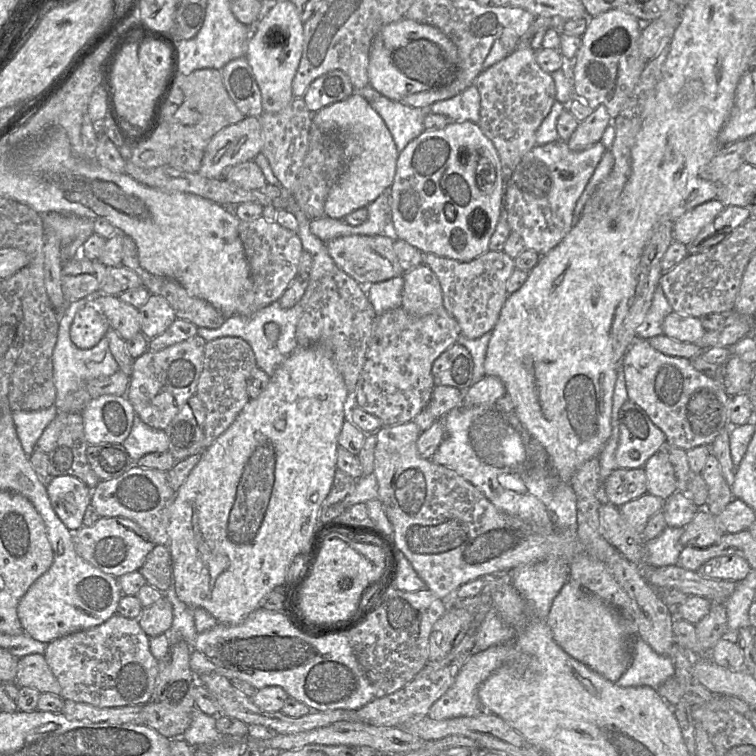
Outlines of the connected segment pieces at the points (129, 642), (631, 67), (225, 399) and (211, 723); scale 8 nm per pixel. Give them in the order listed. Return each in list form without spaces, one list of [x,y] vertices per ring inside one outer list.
[[[116,613],[96,627],[48,643],[43,656],[61,686],[63,700],[99,708],[145,705],[152,699],[158,675],[149,638],[137,619]]]
[[[619,9],[608,10],[589,18],[574,59],[574,96],[587,103],[592,110],[599,106],[606,107],[613,120],[632,93],[647,64],[638,48],[642,30],[637,19]]]
[[[224,336],[206,343],[203,369],[197,387],[197,395],[206,409],[202,449],[212,445],[249,402],[247,381],[255,367],[258,366],[254,352],[251,346],[240,337]]]
[[[195,705],[191,724],[180,737],[192,747],[211,749],[221,743],[222,735],[216,729],[216,717],[203,713]]]

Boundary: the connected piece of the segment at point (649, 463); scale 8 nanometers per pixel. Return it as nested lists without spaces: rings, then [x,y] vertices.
[[[656,452],[644,464],[647,493],[666,500],[677,491],[674,469],[664,452]]]

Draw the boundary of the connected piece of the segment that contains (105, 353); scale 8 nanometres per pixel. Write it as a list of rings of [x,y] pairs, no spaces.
[[[85,297],[75,300],[66,305],[62,312],[59,312],[59,329],[57,342],[54,347],[52,362],[53,362],[53,377],[56,389],[55,406],[58,413],[63,406],[63,401],[66,397],[78,390],[83,384],[89,380],[98,377],[109,377],[119,370],[119,366],[109,348],[109,340],[106,335],[98,342],[97,345],[90,349],[78,348],[70,338],[70,327],[76,313],[82,309],[92,297]]]

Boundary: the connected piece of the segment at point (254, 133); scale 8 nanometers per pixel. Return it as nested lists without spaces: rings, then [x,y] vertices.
[[[244,117],[216,133],[208,143],[198,173],[206,178],[224,179],[225,173],[233,166],[253,160],[263,146],[259,117]]]

